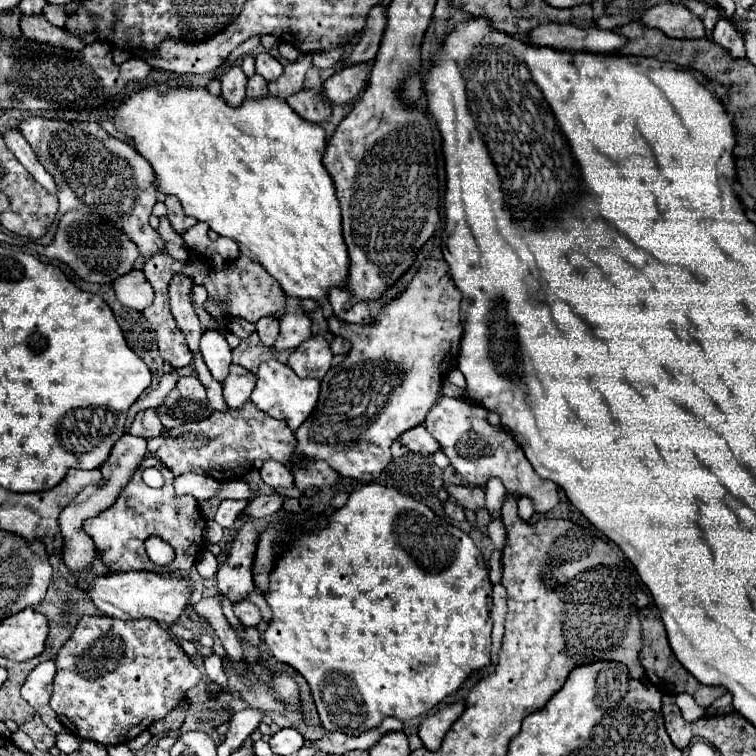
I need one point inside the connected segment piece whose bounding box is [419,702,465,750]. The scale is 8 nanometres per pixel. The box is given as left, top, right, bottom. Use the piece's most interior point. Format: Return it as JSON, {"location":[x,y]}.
{"location":[432,731]}

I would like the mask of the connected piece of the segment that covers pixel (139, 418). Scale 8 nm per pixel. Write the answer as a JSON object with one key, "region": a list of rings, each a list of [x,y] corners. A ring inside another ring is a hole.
{"region":[[[149,408],[149,410],[143,410],[135,416],[129,432],[135,434],[135,436],[143,436],[145,440],[151,440],[151,438],[155,438],[163,432],[163,424],[157,418],[157,414]]]}

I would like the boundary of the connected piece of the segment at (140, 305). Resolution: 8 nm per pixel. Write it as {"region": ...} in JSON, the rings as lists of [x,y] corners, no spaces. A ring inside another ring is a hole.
{"region":[[[131,270],[113,282],[117,300],[133,310],[145,310],[153,302],[153,288],[141,270]]]}

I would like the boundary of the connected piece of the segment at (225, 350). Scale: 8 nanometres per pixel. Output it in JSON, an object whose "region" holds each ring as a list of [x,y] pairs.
{"region":[[[207,330],[201,338],[201,356],[217,382],[223,382],[231,364],[231,348],[217,330]]]}

